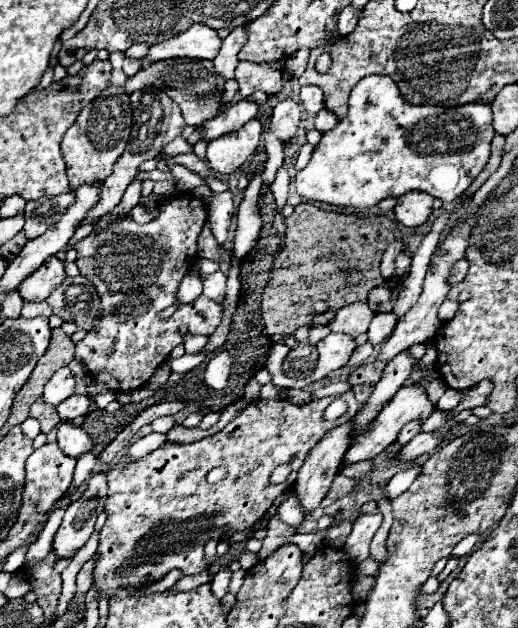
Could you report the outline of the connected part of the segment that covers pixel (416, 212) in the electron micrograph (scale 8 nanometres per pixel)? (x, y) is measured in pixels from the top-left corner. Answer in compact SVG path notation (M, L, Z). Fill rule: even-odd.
M410 191L402 197L398 197L398 205L394 209L396 219L406 227L420 227L428 221L432 213L432 195L424 195L420 191Z

